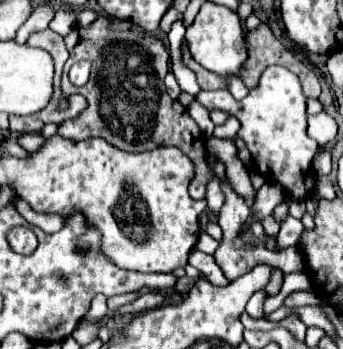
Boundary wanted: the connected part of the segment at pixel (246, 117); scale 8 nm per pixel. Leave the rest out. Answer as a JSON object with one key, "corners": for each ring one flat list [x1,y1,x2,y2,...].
{"corners":[[268,67,262,77,260,77,260,83,256,89,252,89,242,101,234,101,232,95,228,91,200,91,196,95,196,99,206,107,206,109,224,109,232,115,238,117,240,121,240,131,238,131,238,137,246,143,246,147,250,149,252,153,252,159,254,159,254,165,256,169,266,175,270,175,272,181,280,183,286,191,286,195,294,197,294,199,304,199,312,193,314,189,314,173,312,173,312,157,316,155,316,149,318,149,318,143,314,139,310,139,306,135,306,97,302,93,302,87,300,87,300,81,298,77,284,69,284,67]]}

